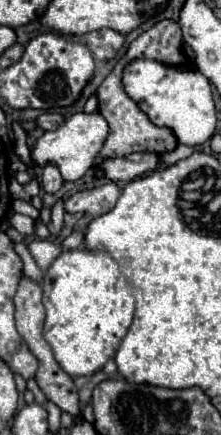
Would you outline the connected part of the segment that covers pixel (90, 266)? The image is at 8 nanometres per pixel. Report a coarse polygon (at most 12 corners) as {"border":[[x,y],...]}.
{"border":[[63,250],[43,338],[71,378],[115,356],[135,314],[119,262]]}

